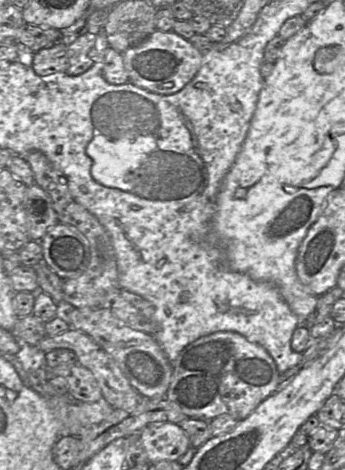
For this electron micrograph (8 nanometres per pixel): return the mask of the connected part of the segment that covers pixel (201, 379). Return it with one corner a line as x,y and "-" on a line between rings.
221,331
198,338
184,348
184,350
179,354
179,356
173,363
171,382
165,398
171,402
176,403
181,408
183,413
186,414
189,418
198,418
210,421
220,415
228,414
237,419
244,420
258,407
261,402
263,402
267,397
278,390
279,377
280,372
277,369
275,361
265,348
239,333

